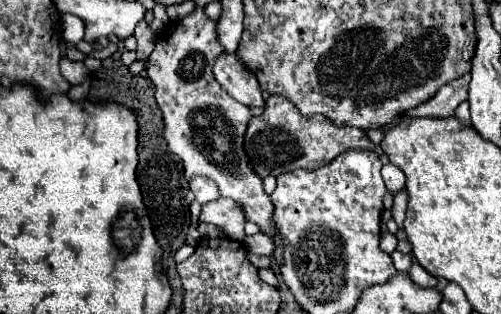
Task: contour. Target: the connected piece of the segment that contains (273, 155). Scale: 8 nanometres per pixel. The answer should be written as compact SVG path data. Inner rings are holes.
M269 96L263 114L249 120L249 128L245 134L245 150L251 156L255 164L253 168L261 178L269 174L279 176L295 168L315 170L335 160L335 156L339 156L341 152L355 148L375 150L375 144L359 128L337 126L319 114L303 116L285 96Z

